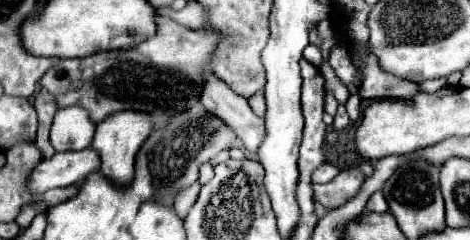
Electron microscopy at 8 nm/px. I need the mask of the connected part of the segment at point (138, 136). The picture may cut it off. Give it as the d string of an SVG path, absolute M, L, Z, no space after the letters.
M136 111L114 113L112 117L106 117L102 123L96 125L96 135L94 135L92 147L100 153L100 159L102 159L100 171L116 187L128 187L132 183L136 153L142 147L142 143L148 139L150 131L152 131L152 119L148 115L142 115Z

